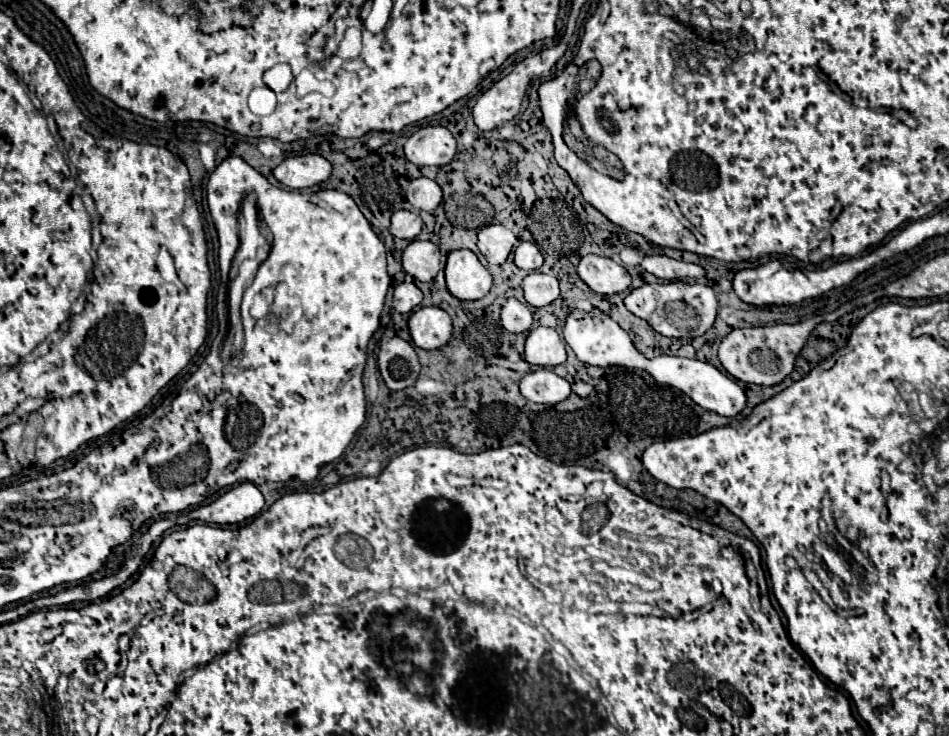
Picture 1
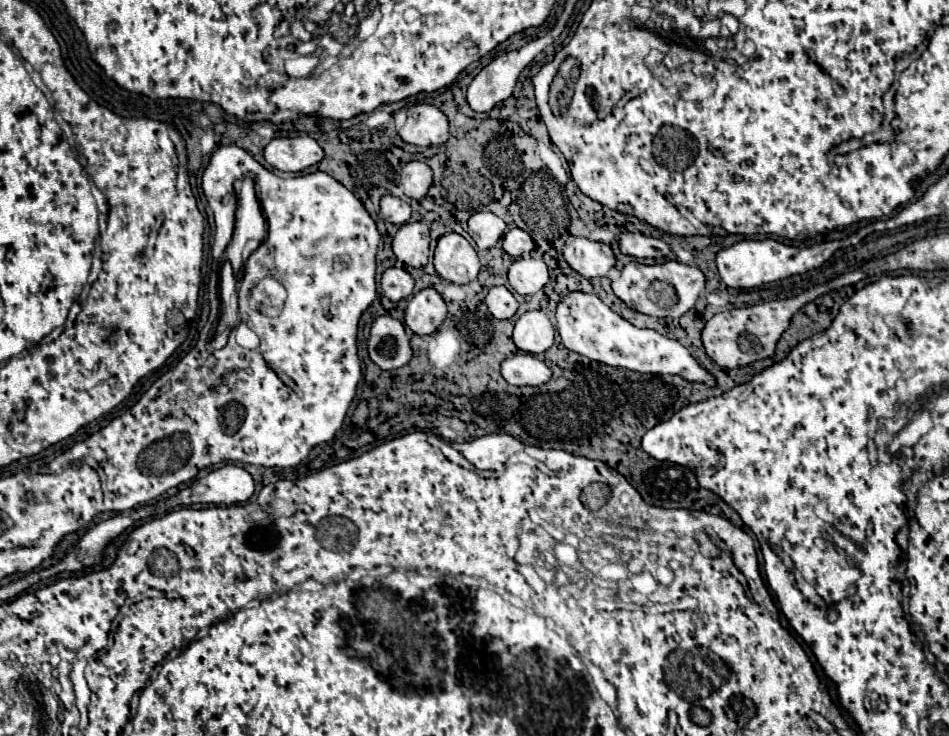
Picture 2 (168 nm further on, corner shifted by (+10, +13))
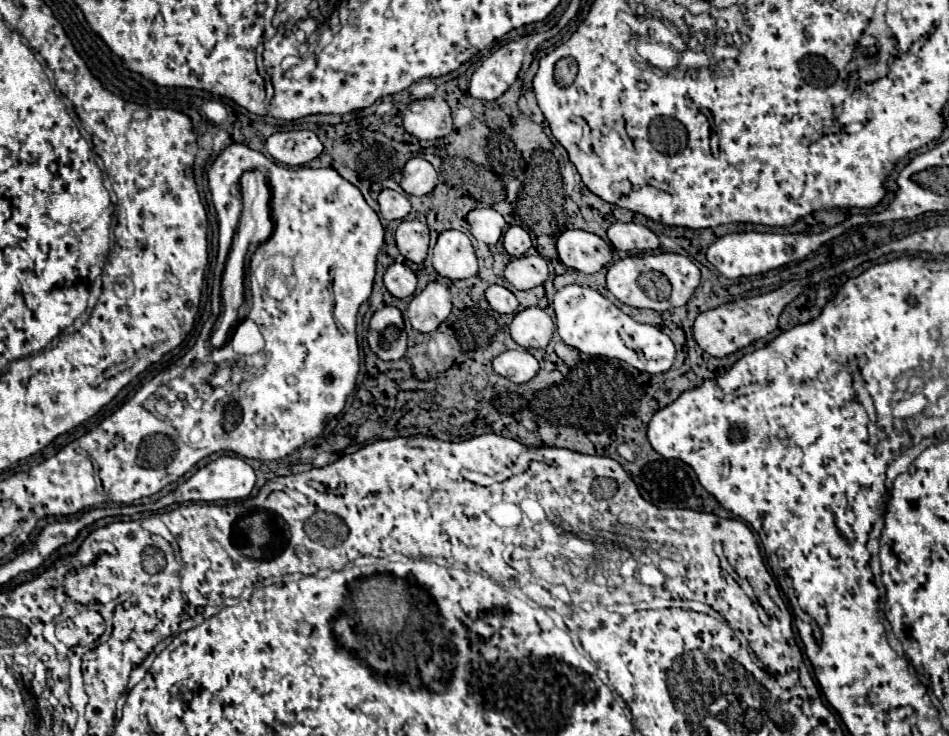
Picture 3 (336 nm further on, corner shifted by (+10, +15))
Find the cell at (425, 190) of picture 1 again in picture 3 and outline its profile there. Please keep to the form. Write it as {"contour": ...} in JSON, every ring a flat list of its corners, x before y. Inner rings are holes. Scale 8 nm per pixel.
{"contour":[[414,157,414,159,410,159,410,161,404,165,404,169,402,169,400,187,402,187,408,195,424,197,424,195,428,195,428,193,434,189,436,179,438,179,438,173,436,173,436,169,434,169,426,159]]}

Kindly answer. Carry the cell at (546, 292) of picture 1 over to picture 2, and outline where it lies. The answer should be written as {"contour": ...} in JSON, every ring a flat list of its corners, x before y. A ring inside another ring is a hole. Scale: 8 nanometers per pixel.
{"contour":[[522,257,522,259,516,259,508,269,508,283,520,295,538,293,548,283,548,279,550,279,548,267,540,259]]}

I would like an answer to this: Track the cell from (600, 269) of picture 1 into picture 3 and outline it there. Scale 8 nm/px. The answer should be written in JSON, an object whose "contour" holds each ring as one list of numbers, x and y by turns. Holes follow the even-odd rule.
{"contour":[[572,229,558,237,558,257,566,267,580,273,598,273,612,263,612,249,598,235]]}

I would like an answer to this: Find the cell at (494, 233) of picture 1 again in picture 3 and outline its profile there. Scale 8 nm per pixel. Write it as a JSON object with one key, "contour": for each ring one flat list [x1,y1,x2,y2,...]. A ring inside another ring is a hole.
{"contour":[[482,207,482,209,470,211,468,223,470,223,470,233,486,245,498,243,498,239,502,237,504,225,506,225,504,217,498,211,494,211,492,207]]}

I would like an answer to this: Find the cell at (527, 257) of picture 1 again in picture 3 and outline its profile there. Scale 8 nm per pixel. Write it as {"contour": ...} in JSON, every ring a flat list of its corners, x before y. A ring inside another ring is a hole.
{"contour":[[514,225,504,233,502,245,504,245,504,249,508,251,510,257,522,257,532,247,532,241,530,241,530,235,524,227]]}

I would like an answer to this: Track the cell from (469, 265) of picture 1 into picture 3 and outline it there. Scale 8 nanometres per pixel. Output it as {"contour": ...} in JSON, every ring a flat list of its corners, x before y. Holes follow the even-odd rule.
{"contour":[[444,231,432,253,434,269,448,279,468,279,478,273,474,247,462,231]]}

